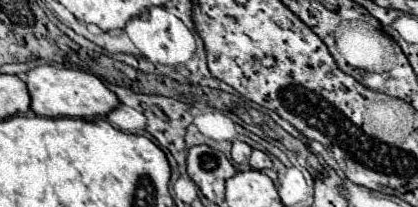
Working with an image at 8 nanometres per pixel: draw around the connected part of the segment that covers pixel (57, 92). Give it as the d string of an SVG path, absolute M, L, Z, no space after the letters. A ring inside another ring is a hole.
M38 65L24 79L30 95L30 109L40 117L82 117L90 119L106 115L118 105L118 97L92 73L80 69L58 69L54 65Z

